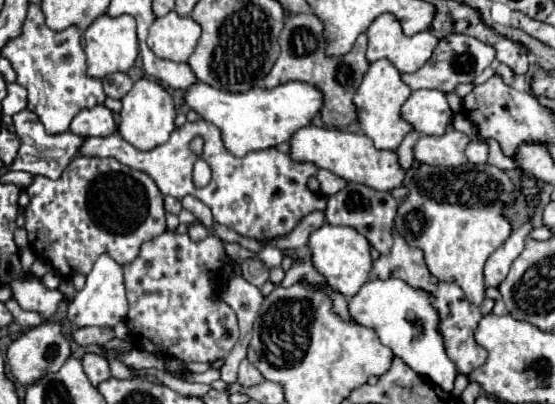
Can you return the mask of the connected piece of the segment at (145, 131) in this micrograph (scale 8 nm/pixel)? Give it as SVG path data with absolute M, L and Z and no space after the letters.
M141 78L133 84L133 88L123 96L121 108L121 124L117 126L119 134L139 150L151 150L169 140L169 134L175 130L175 102L173 96L155 80Z

